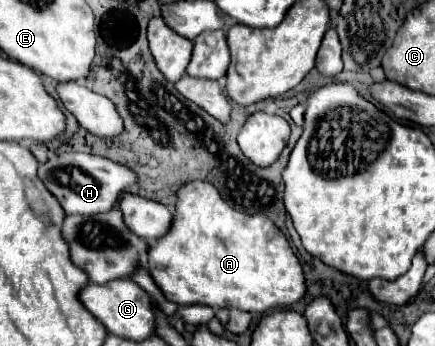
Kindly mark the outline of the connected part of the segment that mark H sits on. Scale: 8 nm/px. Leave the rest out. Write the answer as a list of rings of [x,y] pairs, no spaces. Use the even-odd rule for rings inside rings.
[[[51,154],[51,158],[39,166],[39,178],[45,186],[57,196],[59,204],[67,214],[101,214],[111,210],[121,194],[125,194],[133,184],[137,184],[139,176],[133,168],[123,166],[119,162],[111,162],[103,156],[93,154]]]

